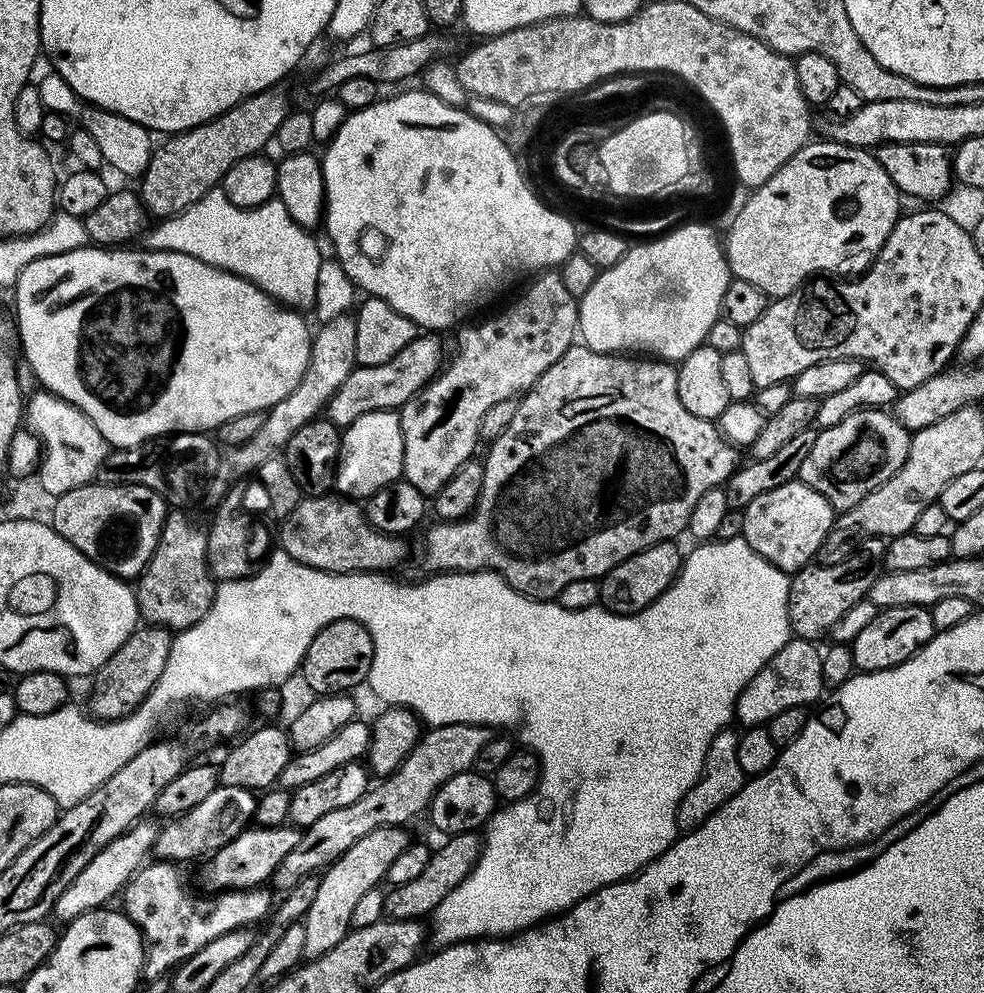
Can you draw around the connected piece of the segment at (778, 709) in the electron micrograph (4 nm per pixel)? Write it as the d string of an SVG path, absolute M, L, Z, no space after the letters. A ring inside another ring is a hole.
M799 638L789 639L788 644L782 646L782 650L778 650L778 654L774 654L774 658L770 658L770 662L766 662L766 666L762 666L762 670L758 670L758 674L754 674L754 678L750 678L750 682L746 682L736 703L735 719L741 720L744 726L764 726L775 716L782 714L782 710L790 710L790 706L799 708L812 706L812 703L819 698L820 691L825 691L826 688L822 678L821 655L821 649L813 641Z

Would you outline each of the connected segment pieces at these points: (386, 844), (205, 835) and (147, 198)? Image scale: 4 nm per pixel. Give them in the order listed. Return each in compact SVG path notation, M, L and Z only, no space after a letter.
M403 827L379 828L370 830L366 838L358 838L346 854L342 854L333 864L324 869L318 882L318 894L314 897L314 903L302 921L306 930L306 950L304 960L317 960L326 950L334 950L342 938L352 928L352 915L354 906L366 894L366 890L377 887L385 879L390 870L390 865L402 850L406 850L410 843L410 837L404 833Z
M221 784L214 790L214 794L198 802L194 810L190 810L185 816L175 817L171 822L165 823L168 825L160 828L160 837L156 839L154 849L155 855L164 862L192 860L195 856L207 857L229 844L239 832L243 832L253 823L257 799L257 793L251 788Z
M269 90L259 92L256 96L248 96L242 102L233 104L230 110L221 112L213 118L207 120L205 124L199 124L193 128L187 128L185 132L178 132L167 137L165 144L157 143L152 149L152 157L149 164L145 166L142 176L139 177L138 195L144 201L144 207L153 217L163 218L173 216L186 206L198 202L212 188L217 187L223 181L226 170L234 162L238 162L247 156L254 156L265 151L264 147L273 143L276 131L281 126L283 120L290 113L288 100L280 90Z

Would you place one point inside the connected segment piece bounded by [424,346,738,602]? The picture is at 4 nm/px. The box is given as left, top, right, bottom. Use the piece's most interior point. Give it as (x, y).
(601, 461)

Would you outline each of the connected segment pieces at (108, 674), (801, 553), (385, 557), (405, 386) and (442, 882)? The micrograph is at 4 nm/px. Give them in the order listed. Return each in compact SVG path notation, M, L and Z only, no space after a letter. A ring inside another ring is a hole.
M137 626L130 638L126 638L126 642L122 642L122 646L118 646L118 650L114 650L112 657L95 673L91 681L91 715L98 720L117 720L132 713L150 694L150 690L154 690L158 678L162 678L173 639L173 633L167 628Z
M797 478L754 498L752 507L744 518L743 539L759 553L768 550L764 548L772 548L777 544L780 547L776 552L777 557L775 556L777 561L786 559L788 552L792 552L787 571L795 574L819 553L828 529L833 524L834 509L828 499L818 494L818 490L806 487Z
M343 494L305 495L280 523L279 551L323 572L387 573L404 556L399 535L379 532L370 523L365 509Z
M416 335L410 342L406 342L406 346L402 346L402 350L398 350L398 354L394 354L394 358L390 358L387 362L378 362L378 366L357 364L354 370L350 370L350 374L346 374L346 382L342 382L342 386L338 386L338 390L334 390L334 396L330 398L326 409L327 420L343 430L349 428L354 422L358 422L358 418L362 418L362 414L394 412L399 410L406 402L410 402L410 398L414 398L414 394L422 391L439 374L440 369L446 363L444 344L436 336L439 335Z
M479 831L463 832L457 836L447 837L443 842L445 844L440 849L437 847L433 851L430 863L422 869L422 874L418 874L418 878L387 889L384 910L391 919L423 921L431 917L436 907L446 898L446 894L450 894L450 890L457 888L472 873L472 867L476 865L480 851L484 849Z

